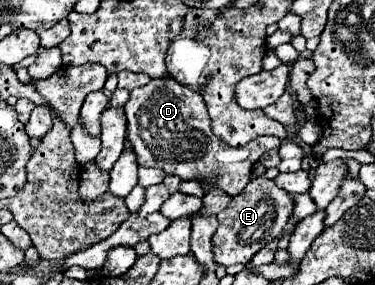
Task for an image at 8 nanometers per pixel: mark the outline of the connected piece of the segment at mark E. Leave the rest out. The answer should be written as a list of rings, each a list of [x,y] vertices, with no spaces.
[[[267,177],[251,179],[251,183],[247,183],[243,193],[233,197],[231,203],[217,215],[219,227],[213,235],[215,263],[223,267],[229,267],[235,263],[247,265],[259,249],[263,249],[269,241],[277,239],[283,233],[293,213],[293,207],[295,207],[293,197],[287,191],[281,191],[271,179]]]

